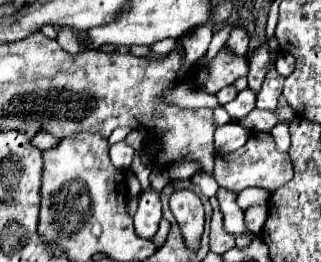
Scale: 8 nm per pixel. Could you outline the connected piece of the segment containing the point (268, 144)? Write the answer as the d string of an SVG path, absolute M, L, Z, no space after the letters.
M254 133L250 135L248 143L238 151L232 151L228 155L216 155L214 177L220 187L232 189L236 193L246 187L262 187L274 193L278 187L292 179L292 161L286 153L280 153L276 149L276 143L270 133Z

